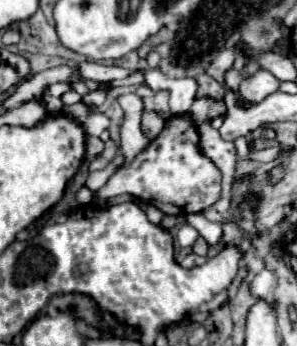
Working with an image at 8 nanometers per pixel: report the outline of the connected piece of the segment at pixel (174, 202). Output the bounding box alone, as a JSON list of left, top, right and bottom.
[99,113,221,215]

